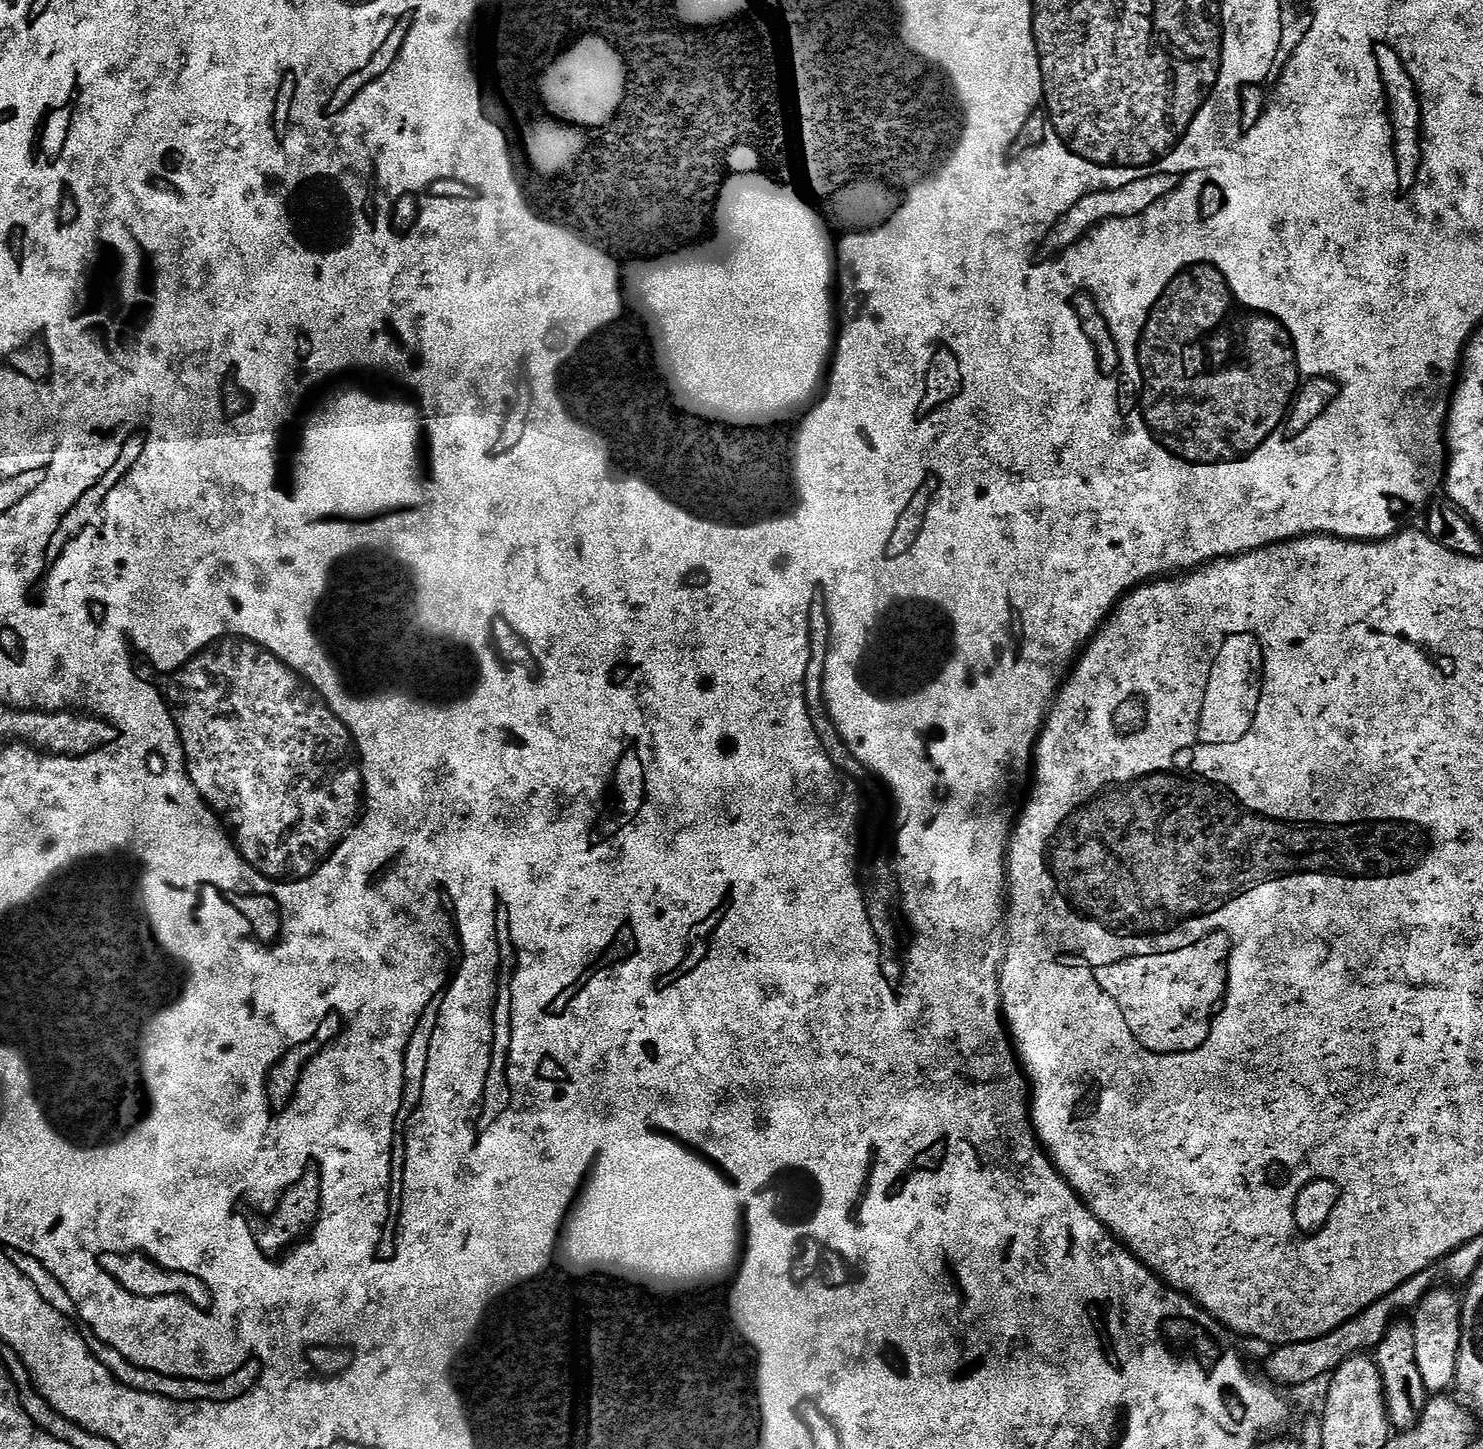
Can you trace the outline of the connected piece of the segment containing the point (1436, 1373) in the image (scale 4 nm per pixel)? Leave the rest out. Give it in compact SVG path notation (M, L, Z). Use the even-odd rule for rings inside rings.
M1434 1286L1420 1299L1411 1317L1414 1330L1414 1358L1418 1358L1418 1371L1422 1374L1424 1389L1430 1394L1444 1394L1453 1387L1460 1345L1461 1297L1455 1296L1451 1287L1440 1287Z

